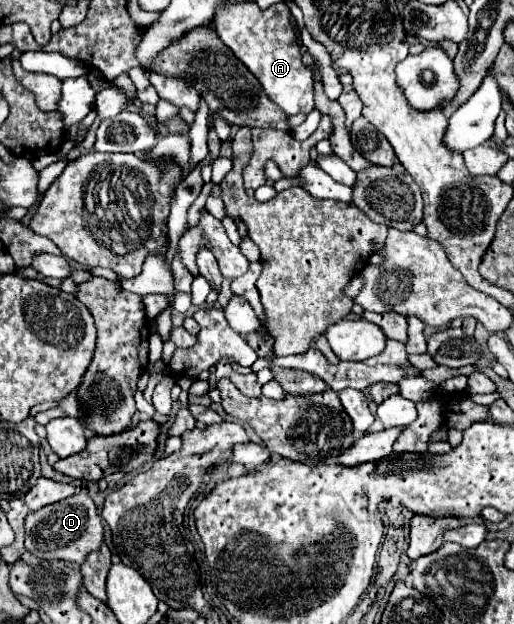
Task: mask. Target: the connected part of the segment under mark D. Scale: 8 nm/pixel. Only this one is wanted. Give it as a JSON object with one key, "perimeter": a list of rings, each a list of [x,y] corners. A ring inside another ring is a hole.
{"perimeter":[[[75,494],[37,512],[29,512],[25,518],[25,532],[25,548],[33,556],[47,560],[69,560],[83,564],[85,558],[103,544],[103,522],[95,502],[87,494]]]}

